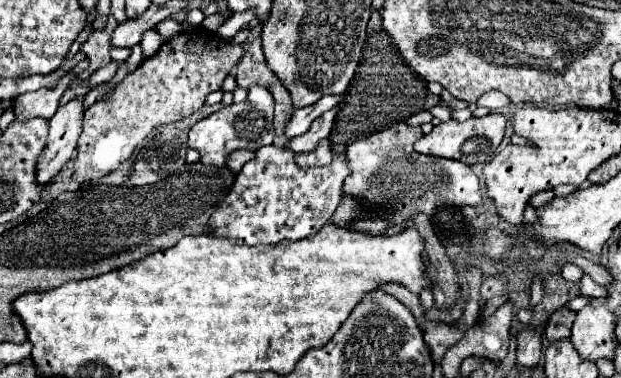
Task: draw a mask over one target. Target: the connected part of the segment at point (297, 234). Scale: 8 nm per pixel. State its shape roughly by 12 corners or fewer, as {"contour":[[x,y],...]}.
{"contour":[[261,147],[207,233],[239,245],[301,241],[331,221],[343,157],[299,167]]}

